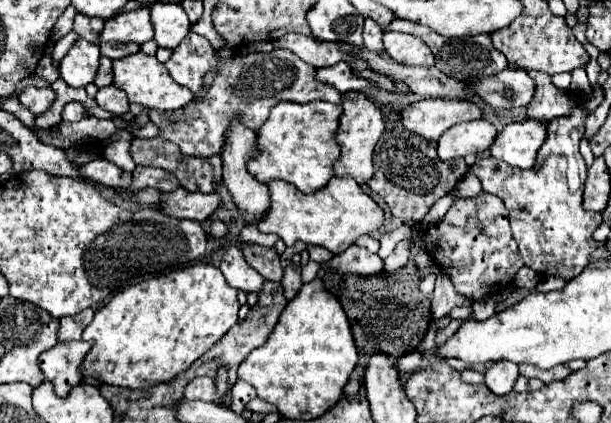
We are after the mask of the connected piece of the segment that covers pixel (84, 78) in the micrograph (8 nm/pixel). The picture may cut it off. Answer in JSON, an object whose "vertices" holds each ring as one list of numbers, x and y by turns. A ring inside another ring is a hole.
{"vertices":[[76,40,60,62,62,80,74,88,90,84,94,80,94,72,98,70,98,58,100,50,96,44]]}

